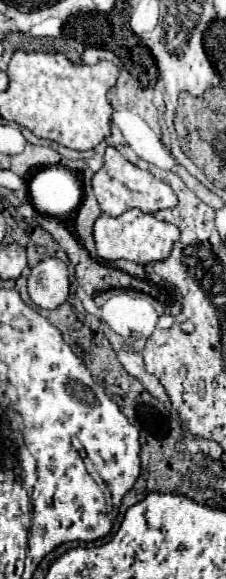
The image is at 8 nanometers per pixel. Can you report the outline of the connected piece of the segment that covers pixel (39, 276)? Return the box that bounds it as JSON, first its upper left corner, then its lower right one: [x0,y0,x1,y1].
[28,258,68,308]

